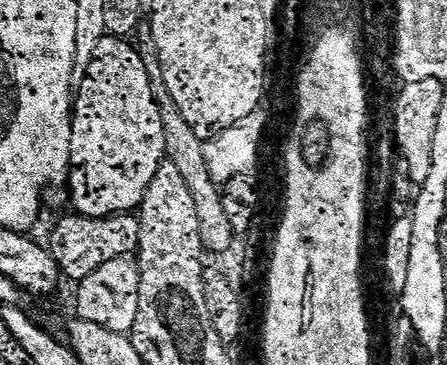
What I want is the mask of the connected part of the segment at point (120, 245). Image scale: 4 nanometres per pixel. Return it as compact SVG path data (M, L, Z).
M68 214L53 228L47 247L53 253L55 262L66 277L80 282L85 276L91 275L99 266L112 260L120 261L128 252L136 253L138 217L133 214L116 216L78 216Z

